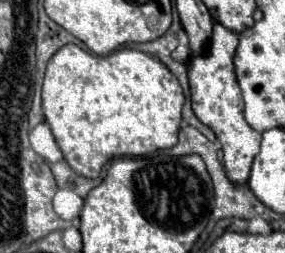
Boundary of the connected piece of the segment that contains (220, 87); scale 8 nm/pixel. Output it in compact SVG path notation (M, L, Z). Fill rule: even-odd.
M215 23L213 37L209 45L209 53L201 57L193 57L189 61L189 83L191 83L191 99L193 111L201 123L213 129L223 147L223 165L231 183L245 185L251 173L251 163L259 153L261 133L251 129L251 125L243 117L243 97L237 87L235 71L233 71L233 55L239 43L239 35Z

